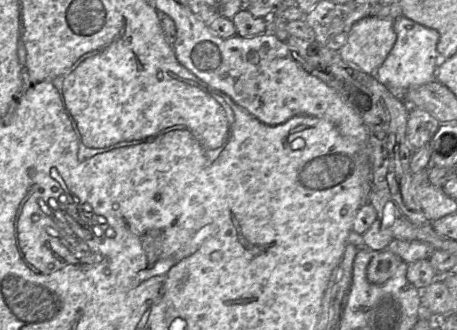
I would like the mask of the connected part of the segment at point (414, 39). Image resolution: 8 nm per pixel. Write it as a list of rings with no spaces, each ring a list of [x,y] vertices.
[[[405,16],[396,18],[393,28],[396,41],[385,61],[375,71],[374,76],[392,94],[403,99],[403,94],[409,88],[426,84],[436,78],[437,68],[441,61],[437,52],[439,33]]]

